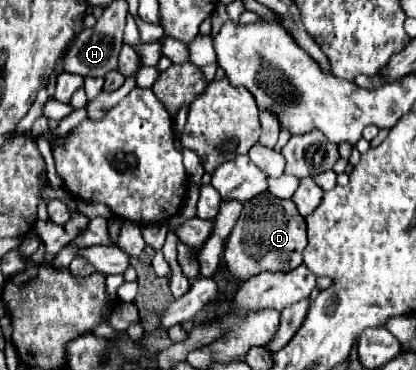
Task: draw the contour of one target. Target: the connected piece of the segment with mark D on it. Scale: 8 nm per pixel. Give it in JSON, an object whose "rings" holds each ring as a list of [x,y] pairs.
{"rings":[[[269,192],[259,194],[257,198],[251,198],[249,202],[243,204],[243,212],[227,240],[227,248],[225,248],[225,264],[229,274],[237,280],[237,282],[245,282],[247,278],[251,278],[253,274],[259,272],[289,272],[297,266],[303,264],[303,250],[307,246],[307,224],[305,218],[297,212],[295,204],[291,200],[281,200]]]}

